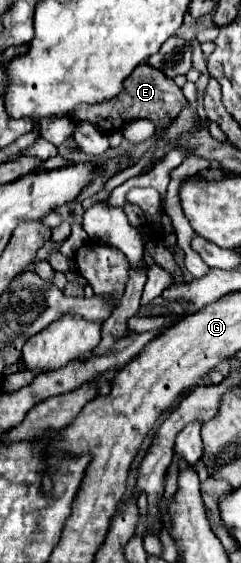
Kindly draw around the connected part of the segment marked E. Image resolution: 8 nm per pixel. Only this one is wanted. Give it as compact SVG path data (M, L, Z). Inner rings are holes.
M146 62L136 66L134 72L124 80L122 92L108 102L102 104L80 104L72 110L72 120L74 122L96 122L100 132L104 134L112 134L116 130L122 130L126 124L146 118L150 122L154 122L156 130L162 134L172 120L176 120L180 116L180 112L188 106L188 100L184 98L182 90L174 84L174 80L168 80L168 76L164 76L164 72L158 72L156 68L148 66Z

